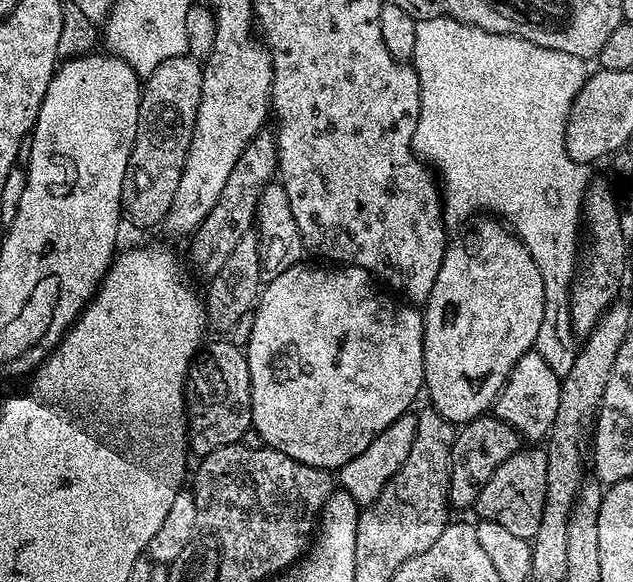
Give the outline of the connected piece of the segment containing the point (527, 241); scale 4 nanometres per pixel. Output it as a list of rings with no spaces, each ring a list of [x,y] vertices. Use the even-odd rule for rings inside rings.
[[[418,19],[415,25],[415,53],[411,66],[417,72],[421,90],[421,116],[417,122],[417,132],[413,134],[413,142],[416,150],[432,164],[436,174],[443,180],[443,214],[446,224],[465,222],[468,224],[470,222],[469,214],[479,210],[480,207],[485,211],[495,211],[499,214],[496,216],[504,220],[512,233],[523,241],[523,245],[531,253],[535,265],[539,265],[539,273],[543,279],[549,279],[549,327],[561,327],[561,319],[565,319],[565,315],[561,315],[561,299],[569,299],[571,280],[575,275],[573,257],[577,251],[577,227],[579,231],[579,218],[583,213],[585,189],[591,182],[590,168],[586,164],[576,163],[565,152],[565,122],[569,120],[569,110],[573,104],[573,98],[577,96],[587,78],[586,60],[571,53],[540,47],[514,35],[500,35],[484,31],[478,27],[472,27],[470,23],[460,23],[458,19]]]

